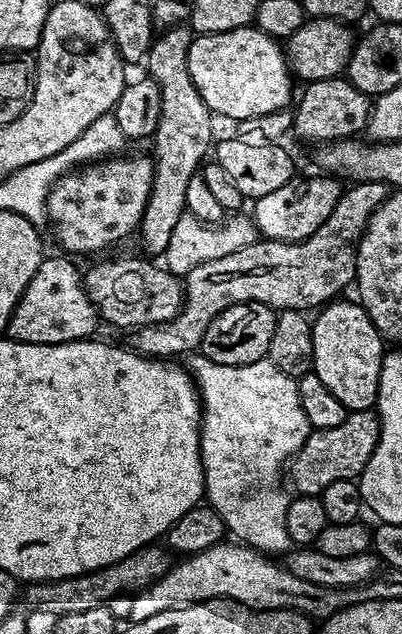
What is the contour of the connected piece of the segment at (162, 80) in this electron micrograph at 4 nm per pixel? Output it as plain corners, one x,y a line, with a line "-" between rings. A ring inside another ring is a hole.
186,24
163,29
150,43
150,53
144,59
144,66
150,69
147,70
149,77
160,88
160,120
152,135
154,183
140,223
142,246
147,255
165,255
175,225
182,214
187,213
188,180
199,173
207,157
205,154
209,150
211,153
215,141
212,111
204,104
200,92
196,92
196,84
192,84
188,72
188,52
195,37
194,31

